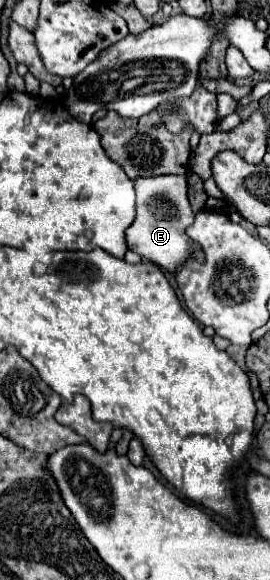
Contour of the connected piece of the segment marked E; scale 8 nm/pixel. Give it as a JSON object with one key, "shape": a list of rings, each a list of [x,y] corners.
{"shape":[[[158,175],[158,177],[140,177],[134,181],[136,189],[136,219],[126,229],[128,249],[136,251],[142,259],[156,263],[158,267],[176,273],[188,259],[204,263],[204,255],[190,255],[192,241],[186,235],[186,229],[194,223],[194,211],[186,193],[186,179],[180,175]]]}

